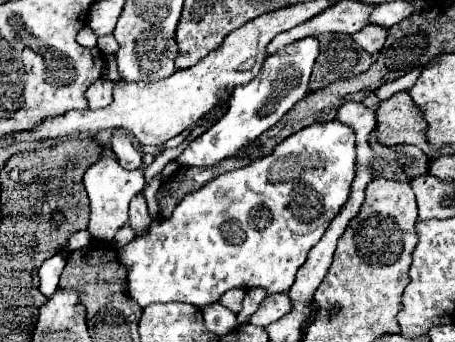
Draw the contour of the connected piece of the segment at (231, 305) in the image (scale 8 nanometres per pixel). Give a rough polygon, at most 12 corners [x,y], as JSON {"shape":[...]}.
{"shape":[[226,290],[220,304],[232,312],[242,310],[244,290]]}

